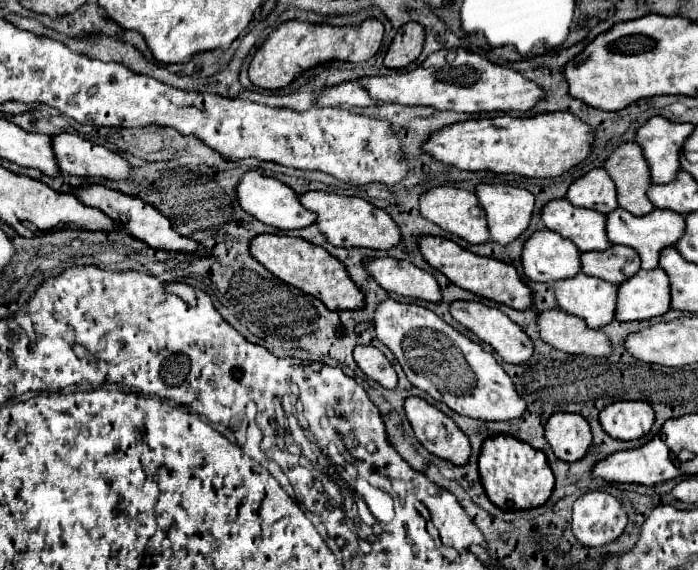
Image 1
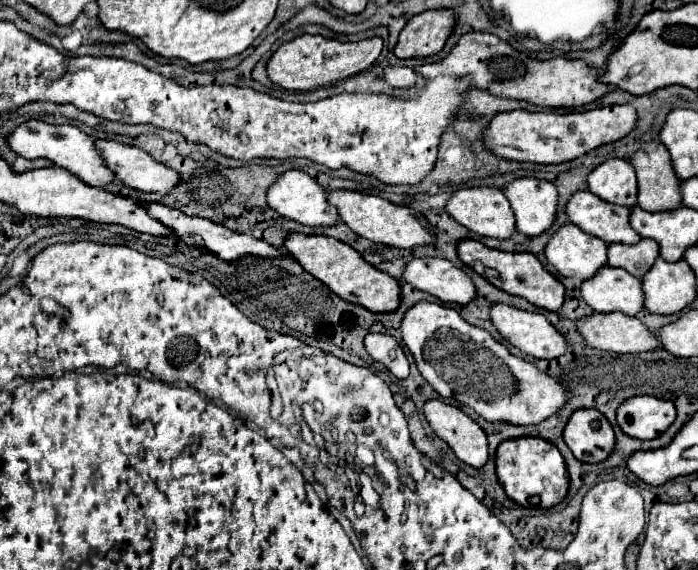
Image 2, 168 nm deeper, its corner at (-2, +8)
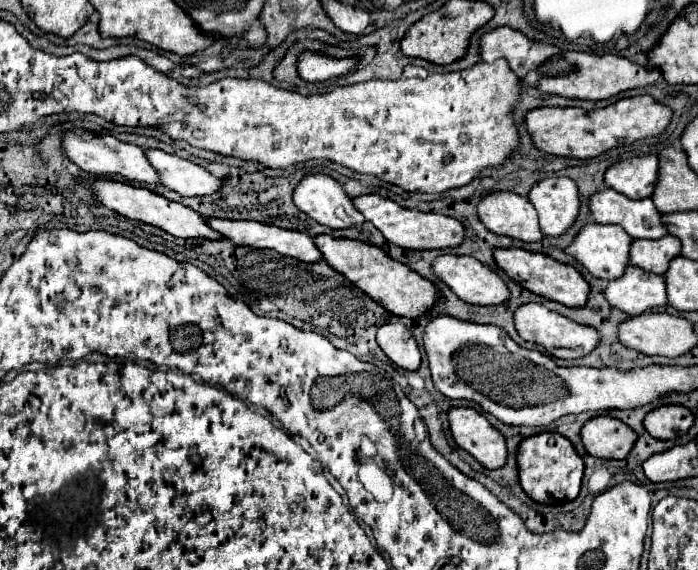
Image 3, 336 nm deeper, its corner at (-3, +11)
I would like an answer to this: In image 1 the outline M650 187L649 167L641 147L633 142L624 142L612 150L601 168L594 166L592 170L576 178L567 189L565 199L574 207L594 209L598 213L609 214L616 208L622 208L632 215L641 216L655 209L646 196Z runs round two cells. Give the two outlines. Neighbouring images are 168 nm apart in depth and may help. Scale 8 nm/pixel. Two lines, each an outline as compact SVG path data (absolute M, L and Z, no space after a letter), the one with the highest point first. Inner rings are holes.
M636 143L617 145L601 168L606 170L615 185L619 208L635 216L655 209L646 196L651 187L649 167Z
M598 166L576 178L567 189L565 199L574 207L594 209L603 214L619 208L615 185L606 170Z

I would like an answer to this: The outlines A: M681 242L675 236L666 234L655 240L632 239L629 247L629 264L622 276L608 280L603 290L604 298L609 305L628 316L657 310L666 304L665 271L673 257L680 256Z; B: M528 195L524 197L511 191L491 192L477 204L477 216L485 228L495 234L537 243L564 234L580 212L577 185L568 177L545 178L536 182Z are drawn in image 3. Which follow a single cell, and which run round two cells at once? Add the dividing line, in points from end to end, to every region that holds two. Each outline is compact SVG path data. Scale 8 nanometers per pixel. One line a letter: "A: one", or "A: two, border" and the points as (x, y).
A: two, border (630, 266), (634, 265), (645, 271), (663, 275)
B: two, border (526, 197), (534, 207), (537, 214), (537, 225), (545, 238)

